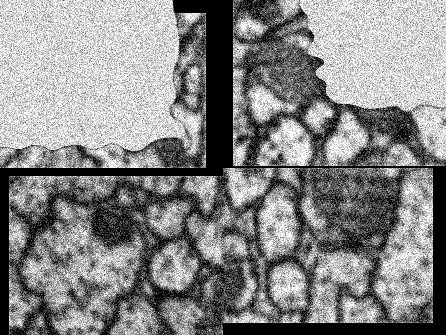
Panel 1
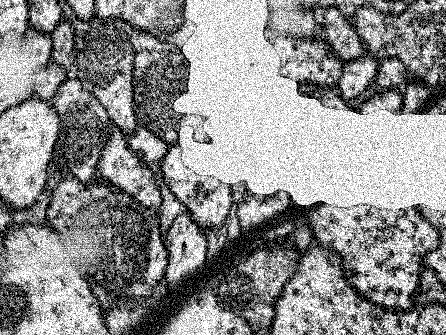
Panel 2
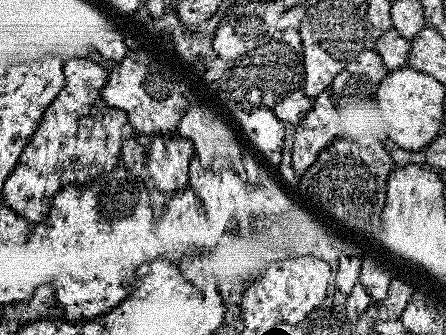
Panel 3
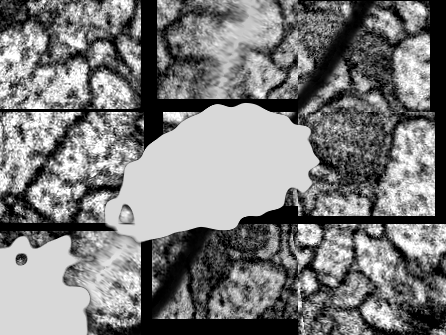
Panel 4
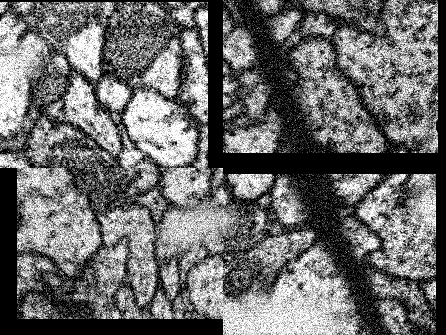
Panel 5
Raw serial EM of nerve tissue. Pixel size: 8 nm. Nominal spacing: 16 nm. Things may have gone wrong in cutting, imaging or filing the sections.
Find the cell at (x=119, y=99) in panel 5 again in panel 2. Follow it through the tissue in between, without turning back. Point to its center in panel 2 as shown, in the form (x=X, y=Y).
(x=148, y=148)

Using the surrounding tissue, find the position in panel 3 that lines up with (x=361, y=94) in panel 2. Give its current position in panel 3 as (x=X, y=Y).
(x=104, y=59)

